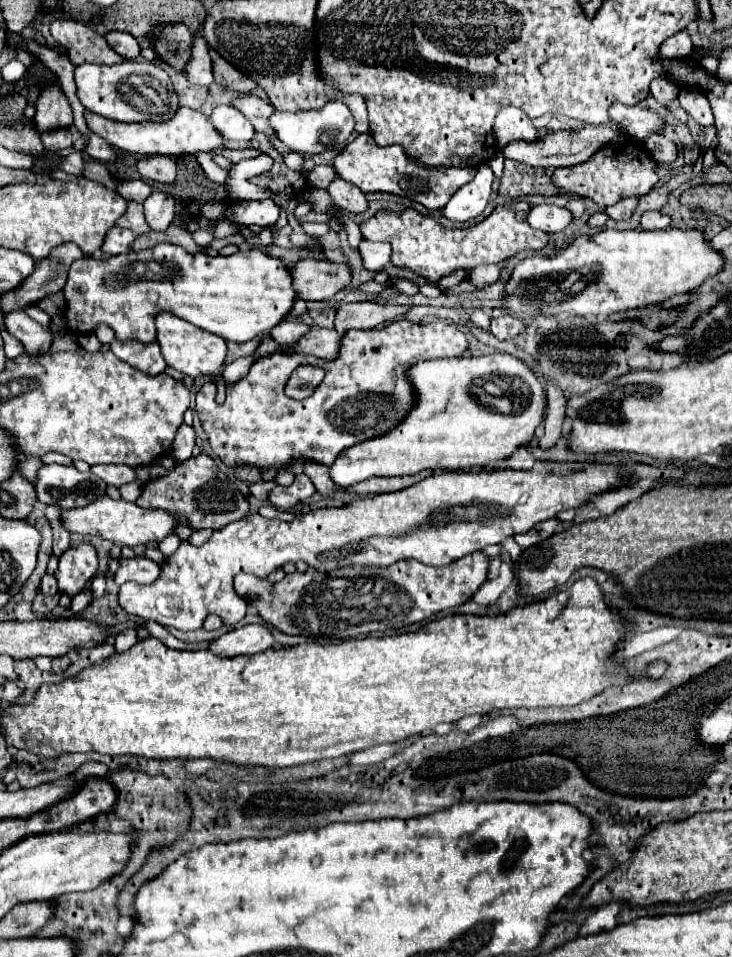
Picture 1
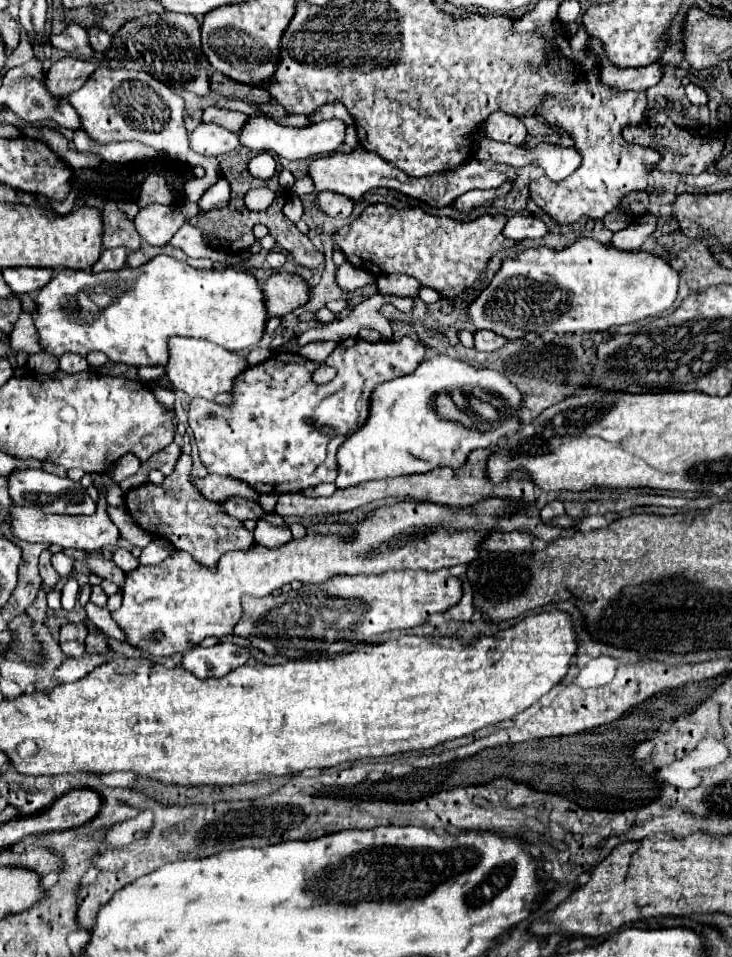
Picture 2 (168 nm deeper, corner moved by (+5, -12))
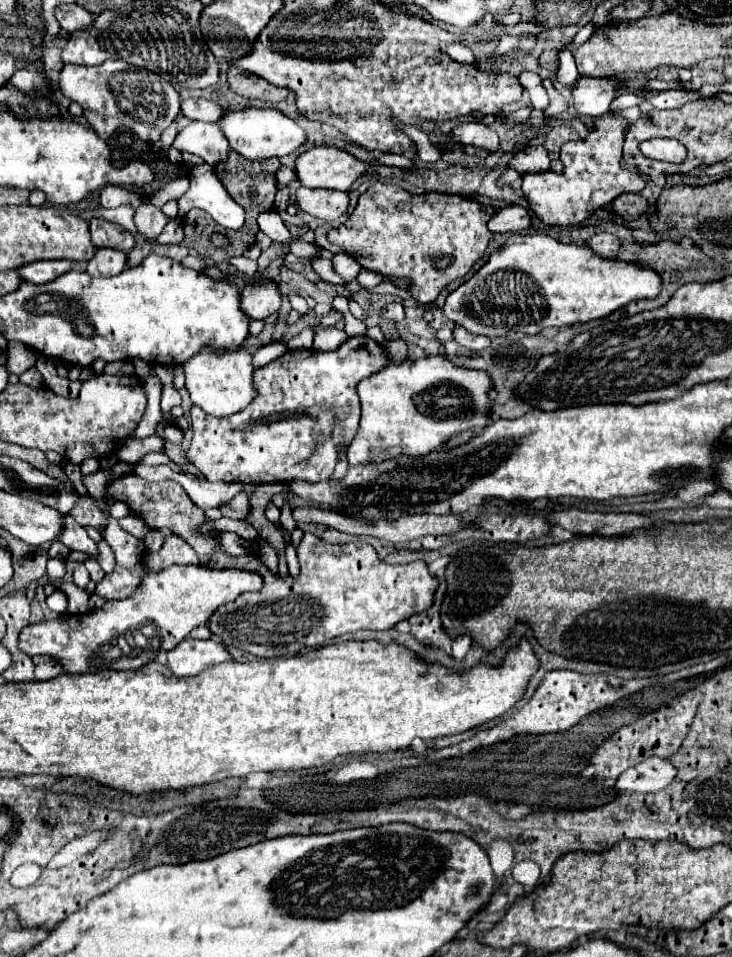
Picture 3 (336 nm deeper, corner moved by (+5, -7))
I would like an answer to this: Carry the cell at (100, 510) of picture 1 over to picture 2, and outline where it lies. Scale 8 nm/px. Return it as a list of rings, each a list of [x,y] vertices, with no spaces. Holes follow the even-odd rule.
[[[103,492],[99,493],[97,512],[91,516],[61,516],[61,514],[43,514],[37,508],[23,508],[23,506],[11,506],[11,528],[15,538],[25,542],[45,542],[45,544],[59,544],[61,548],[79,548],[79,550],[101,550],[103,546],[117,546],[121,532],[111,522],[107,514],[107,502]]]

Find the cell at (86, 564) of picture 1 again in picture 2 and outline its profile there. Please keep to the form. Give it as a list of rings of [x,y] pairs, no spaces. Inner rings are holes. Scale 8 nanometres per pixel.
[[[59,552],[59,554],[53,554],[51,564],[53,564],[53,568],[55,568],[55,572],[59,576],[69,576],[71,574],[71,566],[73,566],[73,558],[69,558],[63,552]]]

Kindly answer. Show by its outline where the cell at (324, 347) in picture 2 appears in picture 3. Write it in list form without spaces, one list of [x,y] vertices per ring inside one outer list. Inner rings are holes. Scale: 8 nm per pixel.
[[[323,327],[315,333],[315,341],[313,341],[313,349],[315,351],[335,351],[335,347],[339,347],[339,343],[345,343],[349,337],[343,329],[335,329],[335,327]]]

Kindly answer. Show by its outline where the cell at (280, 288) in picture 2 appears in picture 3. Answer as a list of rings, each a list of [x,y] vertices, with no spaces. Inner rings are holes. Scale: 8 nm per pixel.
[[[257,281],[241,291],[241,307],[249,319],[267,319],[281,307],[281,295],[273,281]]]

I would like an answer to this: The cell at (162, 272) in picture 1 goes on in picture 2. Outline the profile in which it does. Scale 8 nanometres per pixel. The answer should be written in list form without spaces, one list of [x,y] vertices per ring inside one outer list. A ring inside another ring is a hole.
[[[155,256],[147,264],[139,268],[125,266],[123,270],[115,272],[85,272],[85,270],[71,270],[63,268],[57,276],[39,290],[35,298],[39,312],[33,314],[35,326],[39,330],[41,344],[47,352],[61,356],[63,352],[75,352],[85,356],[91,350],[105,352],[109,360],[123,362],[131,366],[155,366],[167,364],[167,340],[171,336],[189,336],[189,338],[203,338],[213,344],[227,348],[229,352],[239,352],[243,348],[255,348],[265,332],[265,324],[269,320],[269,312],[265,308],[265,296],[257,282],[257,278],[249,272],[237,268],[225,270],[195,270],[187,262],[179,262],[171,256]],[[95,286],[103,286],[111,294],[111,304],[101,310],[97,318],[91,322],[81,320],[79,316],[69,314],[69,306],[77,300],[77,294]]]

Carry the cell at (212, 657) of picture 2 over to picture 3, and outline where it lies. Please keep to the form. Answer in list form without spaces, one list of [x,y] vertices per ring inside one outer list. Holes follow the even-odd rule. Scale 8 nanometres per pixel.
[[[185,639],[175,649],[167,651],[167,667],[177,677],[197,675],[203,669],[219,665],[229,659],[231,655],[227,653],[227,649],[215,639],[205,639],[205,641]]]

